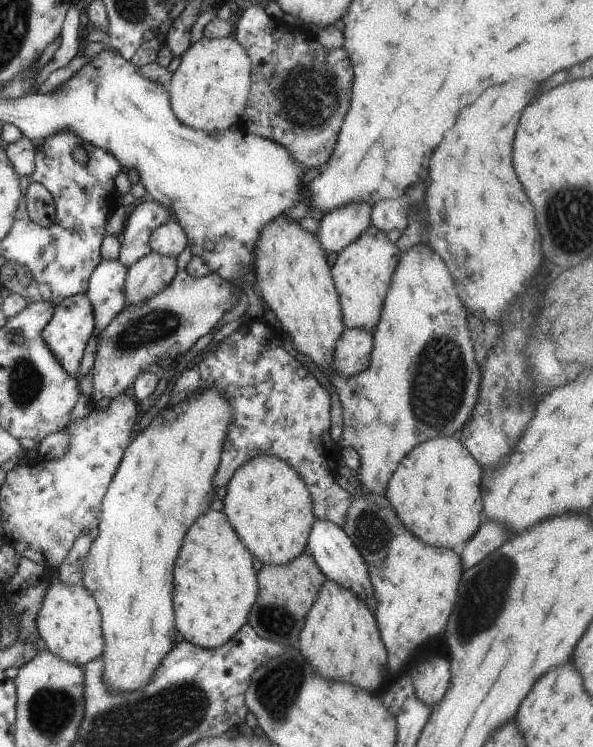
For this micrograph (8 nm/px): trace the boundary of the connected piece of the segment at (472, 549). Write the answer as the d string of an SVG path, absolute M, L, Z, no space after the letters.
M485 522L479 526L479 530L466 542L461 550L461 568L469 569L469 566L477 564L481 558L485 558L489 552L493 552L497 546L501 546L507 540L507 532L497 522Z

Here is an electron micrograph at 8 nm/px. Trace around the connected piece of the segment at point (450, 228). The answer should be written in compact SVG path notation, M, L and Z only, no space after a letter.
M517 78L517 80L511 80L511 82L505 82L505 84L499 84L499 86L491 86L487 90L483 90L479 94L479 98L475 98L469 106L465 106L463 110L457 112L457 118L455 118L455 124L445 130L439 146L433 150L431 158L429 158L429 172L427 172L427 190L425 190L425 206L427 206L426 218L425 218L425 234L423 235L423 241L441 258L441 261L445 264L447 270L450 272L453 286L457 292L457 298L459 302L465 306L466 314L473 314L477 316L479 320L491 320L491 322L501 322L503 316L507 314L507 308L510 304L515 304L515 298L517 294L521 294L521 290L525 290L525 282L527 276L533 272L533 268L539 266L541 262L541 244L539 244L539 232L537 232L537 224L535 224L535 214L533 214L533 206L529 204L523 188L515 172L513 172L513 166L511 166L511 140L513 140L513 132L515 132L515 126L519 121L523 108L531 102L531 98L535 96L537 90L541 88L541 84L537 82L531 82L527 78Z

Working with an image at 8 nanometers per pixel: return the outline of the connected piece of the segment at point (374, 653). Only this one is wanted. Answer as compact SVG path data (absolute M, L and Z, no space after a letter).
M326 579L319 586L316 600L309 608L301 628L297 647L311 668L323 678L347 682L368 693L382 688L388 680L386 650L374 612L361 598L333 580Z

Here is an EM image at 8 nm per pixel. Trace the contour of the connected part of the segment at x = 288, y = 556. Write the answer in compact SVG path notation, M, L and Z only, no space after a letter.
M255 456L249 462L241 464L231 480L227 482L227 494L223 498L223 510L229 525L251 552L263 565L281 565L291 562L306 550L311 524L315 520L312 514L311 496L299 476L275 456Z

